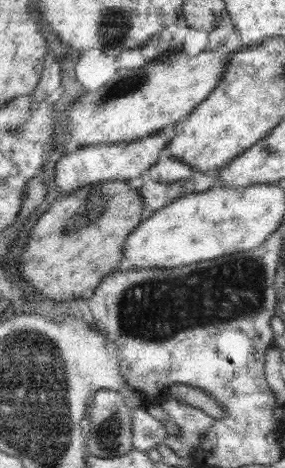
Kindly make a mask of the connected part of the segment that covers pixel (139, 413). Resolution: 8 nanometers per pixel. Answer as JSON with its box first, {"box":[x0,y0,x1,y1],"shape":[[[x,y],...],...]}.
{"box":[132,405,169,452],"shape":[[[144,405],[132,409],[132,444],[136,450],[147,452],[163,443],[169,434],[163,422],[153,419]]]}

